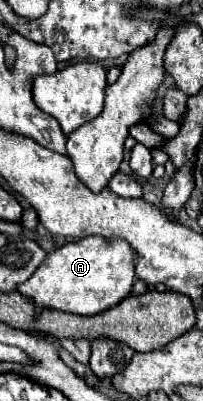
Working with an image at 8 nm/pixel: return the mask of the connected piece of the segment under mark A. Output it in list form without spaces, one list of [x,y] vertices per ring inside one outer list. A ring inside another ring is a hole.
[[[103,236],[69,242],[45,256],[35,274],[17,290],[35,300],[37,308],[55,308],[71,314],[99,314],[131,294],[135,282],[135,256],[125,240],[105,240]]]

